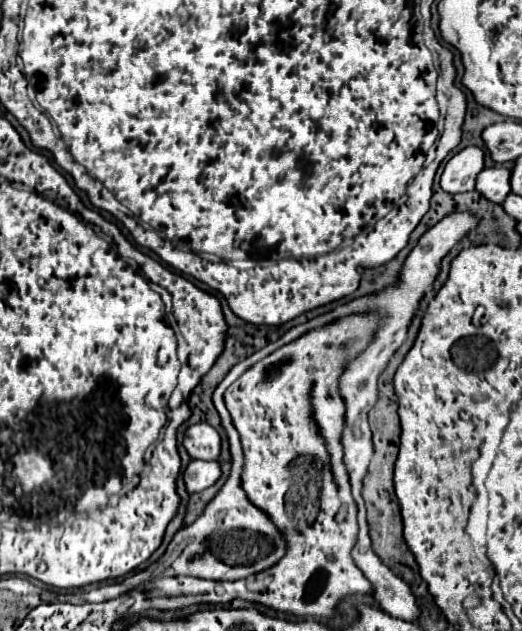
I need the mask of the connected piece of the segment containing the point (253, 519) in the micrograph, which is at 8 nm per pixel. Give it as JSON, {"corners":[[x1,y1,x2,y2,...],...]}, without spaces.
{"corners":[[230,440,230,476,218,494,206,504,204,512,190,526,180,528,172,542,168,544,164,556,150,564,146,570,134,574,134,586,148,582,156,576,196,576,210,580,240,580,250,574,258,574,274,566,286,552,282,534,274,530,272,522,266,522,266,516,248,502,244,490,240,488,238,474,242,468,242,446,240,440]]}

